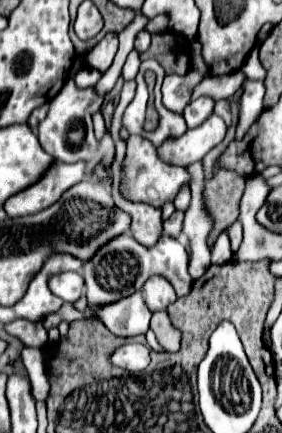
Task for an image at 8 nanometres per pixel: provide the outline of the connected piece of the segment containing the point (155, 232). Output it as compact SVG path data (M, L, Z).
M114 193L114 201L118 205L122 205L122 209L126 209L126 213L132 215L132 237L142 243L144 247L152 247L156 245L156 241L162 237L162 209L156 209L152 205L146 203L130 203L126 199L122 199L118 193Z

